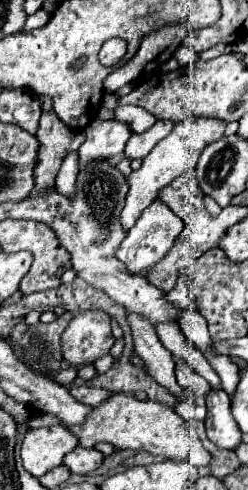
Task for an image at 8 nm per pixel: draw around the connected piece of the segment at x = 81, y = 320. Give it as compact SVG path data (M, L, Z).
M84 310L74 314L62 332L62 356L70 364L92 364L96 358L110 352L114 336L110 318L104 310Z

